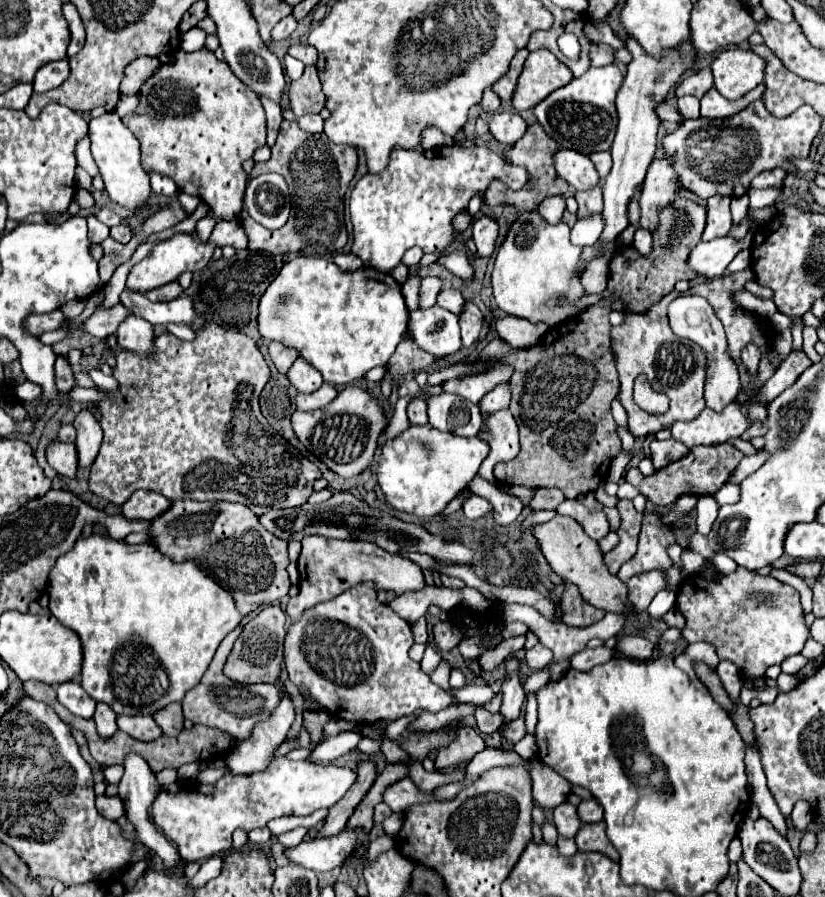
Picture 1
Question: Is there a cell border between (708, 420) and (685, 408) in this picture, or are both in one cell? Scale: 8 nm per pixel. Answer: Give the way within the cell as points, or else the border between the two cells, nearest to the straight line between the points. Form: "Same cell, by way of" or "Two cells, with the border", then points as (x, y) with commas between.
Two cells, with the border (670, 429), (670, 427), (675, 422), (694, 420), (706, 407)

